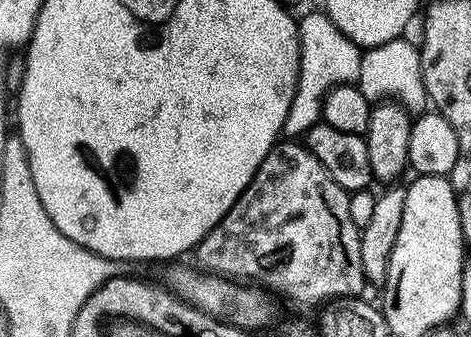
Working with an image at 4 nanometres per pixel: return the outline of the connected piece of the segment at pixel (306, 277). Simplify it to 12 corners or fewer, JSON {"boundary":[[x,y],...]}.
{"boundary":[[296,141],[194,249],[323,305],[366,287],[349,192]]}

